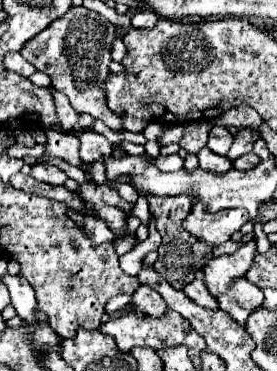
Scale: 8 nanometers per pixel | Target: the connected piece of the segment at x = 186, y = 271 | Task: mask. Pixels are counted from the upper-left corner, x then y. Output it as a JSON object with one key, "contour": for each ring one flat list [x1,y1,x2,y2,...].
{"contour":[[149,197,149,209,157,219,157,229,163,237,161,245,159,245,159,257,155,261,155,269,175,287,175,289,183,289,189,281,195,279,195,271,201,269,205,265,205,257,211,255,213,247,197,241,193,235,189,235,181,223,185,219,185,213,191,211,191,201,189,197]]}

